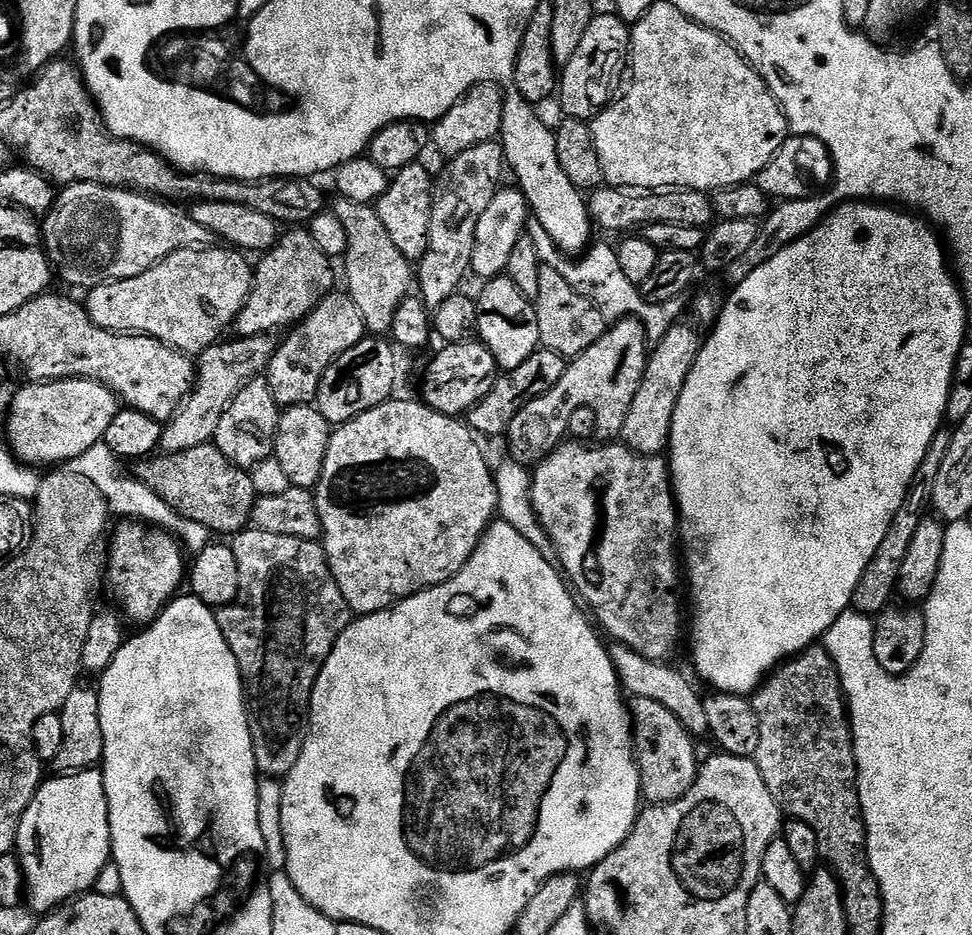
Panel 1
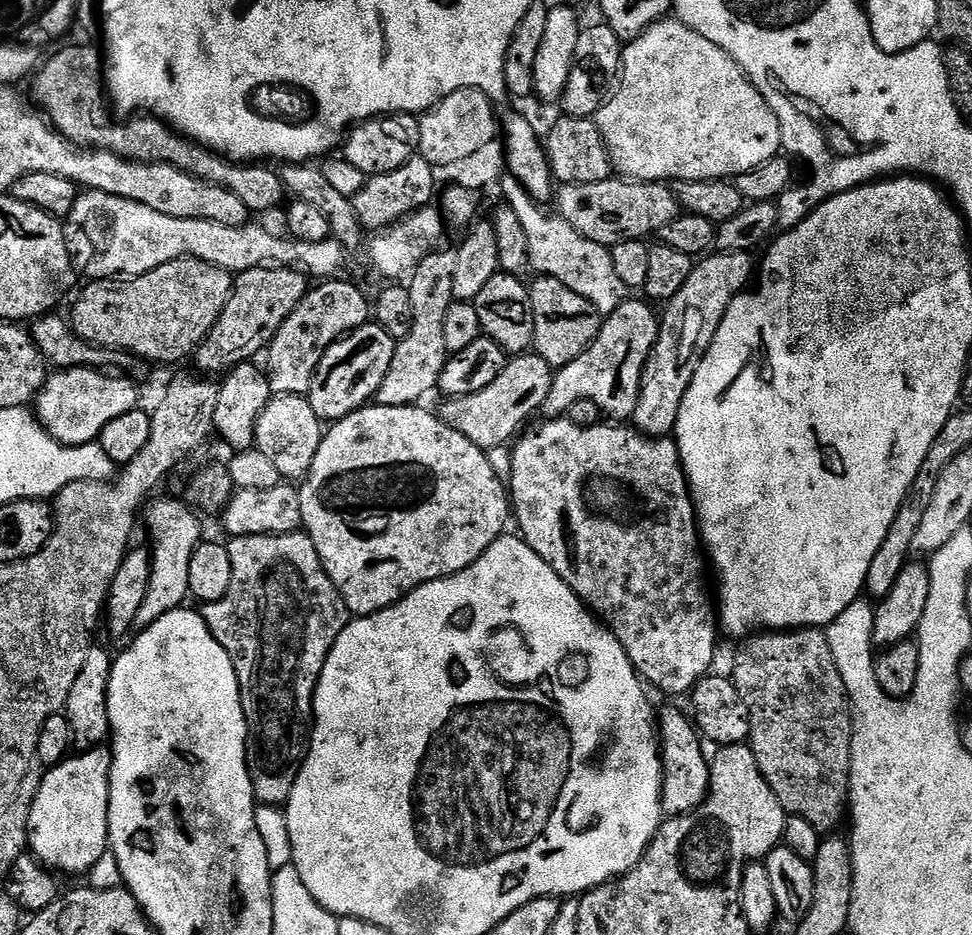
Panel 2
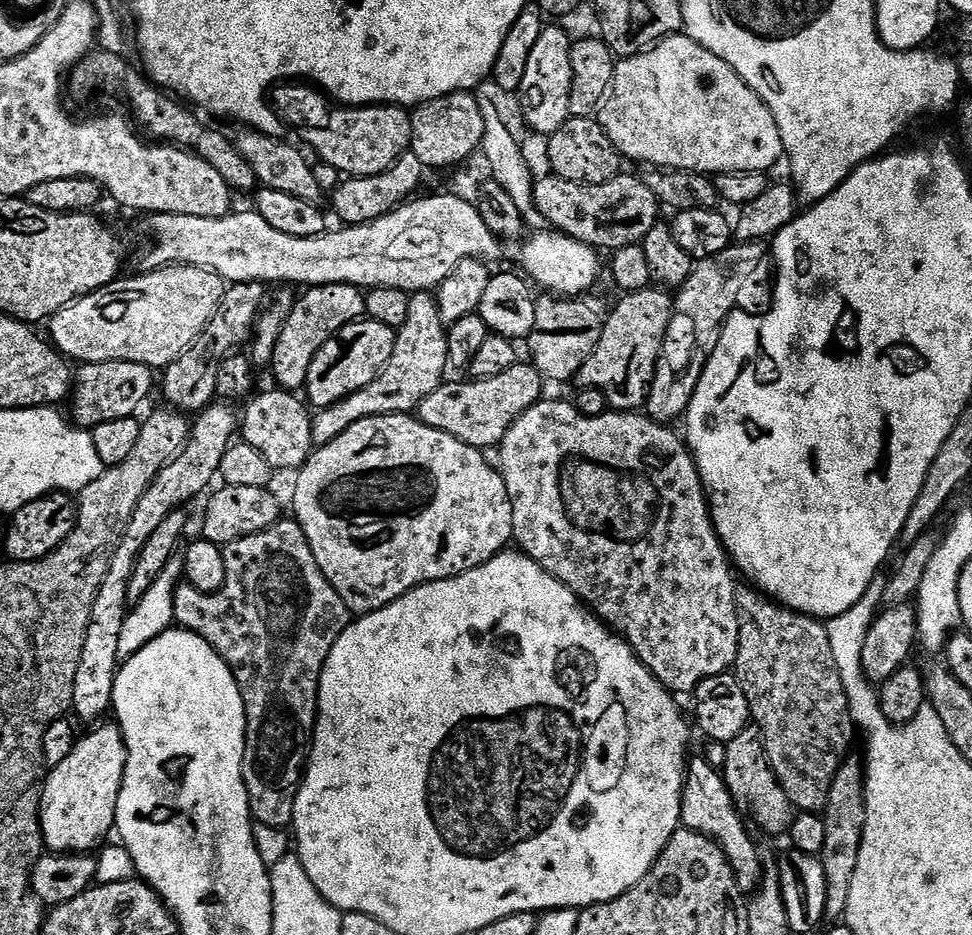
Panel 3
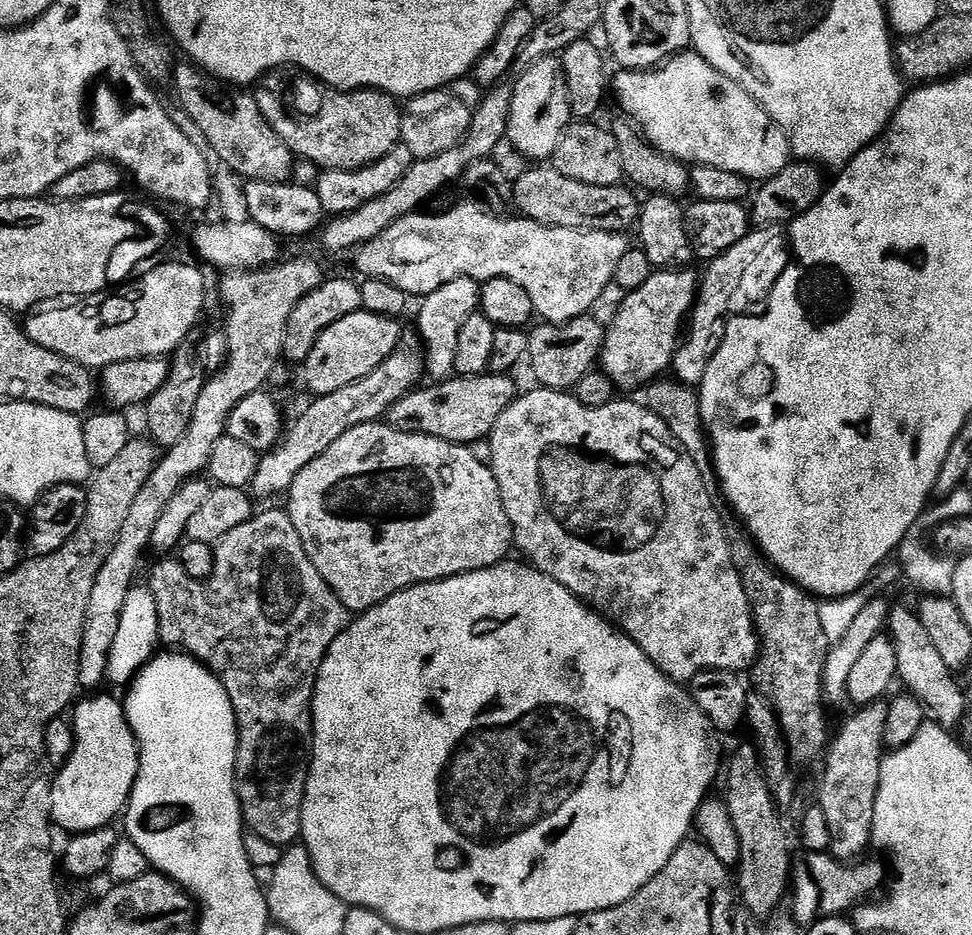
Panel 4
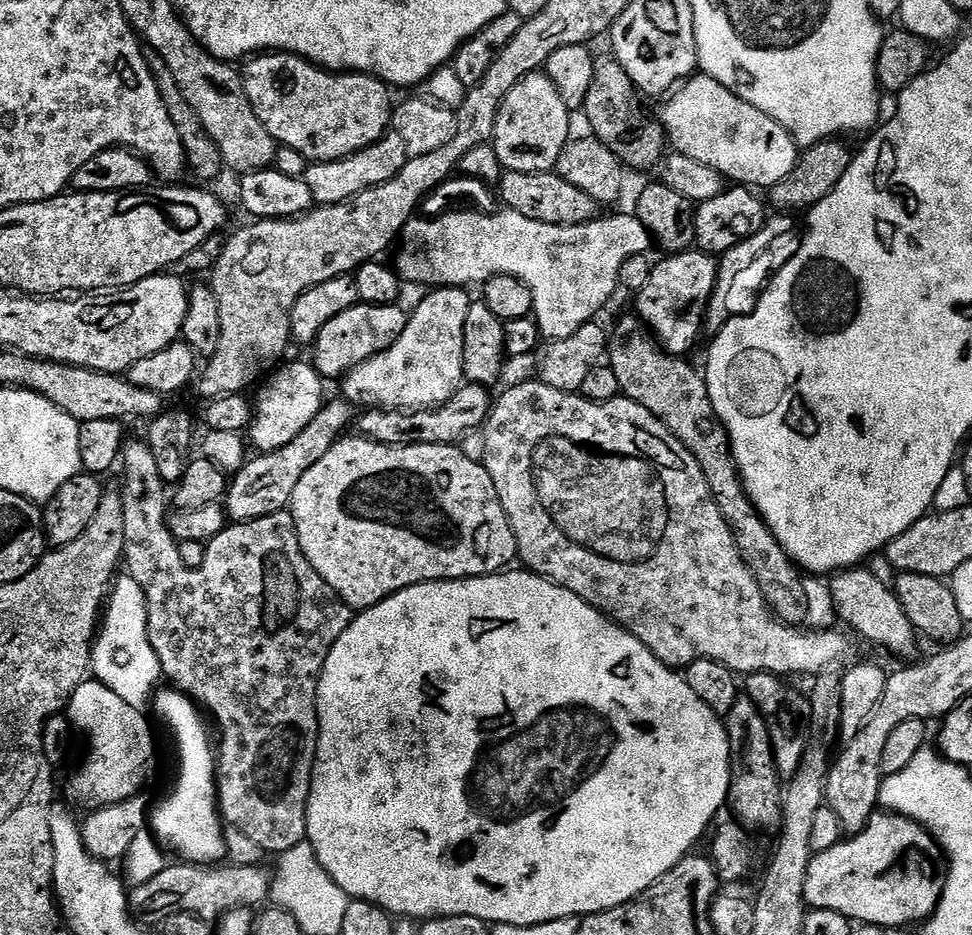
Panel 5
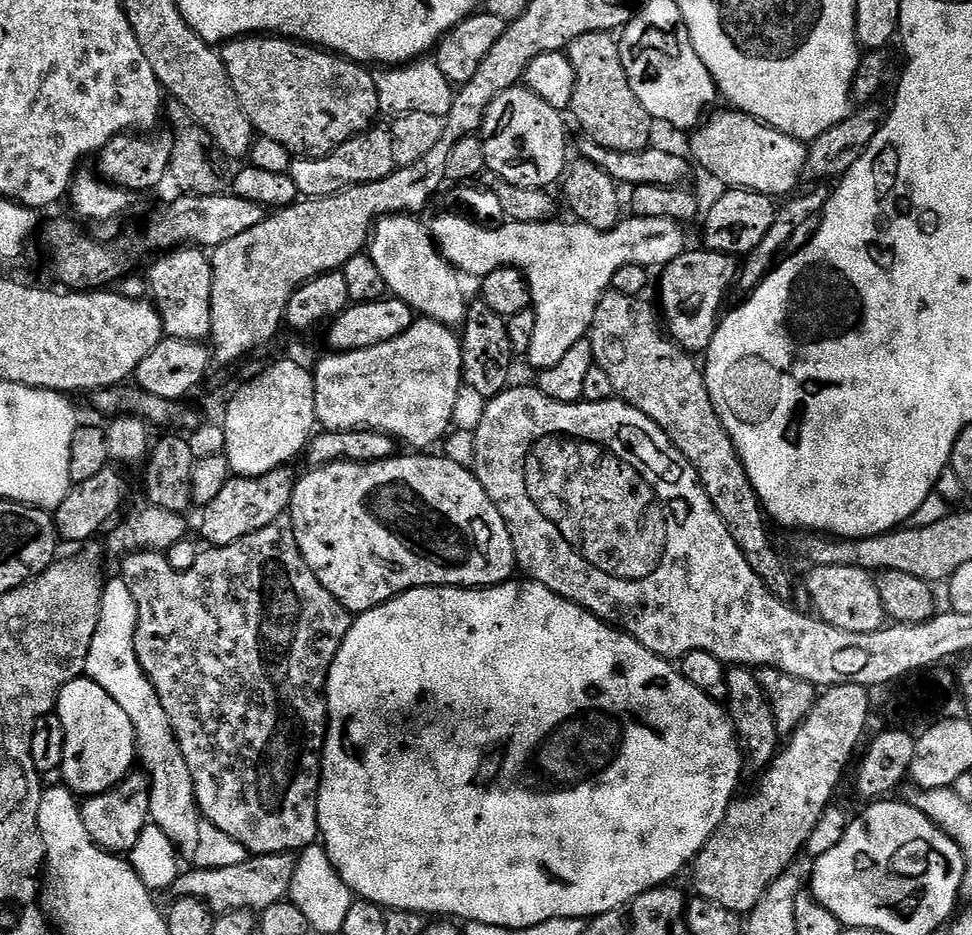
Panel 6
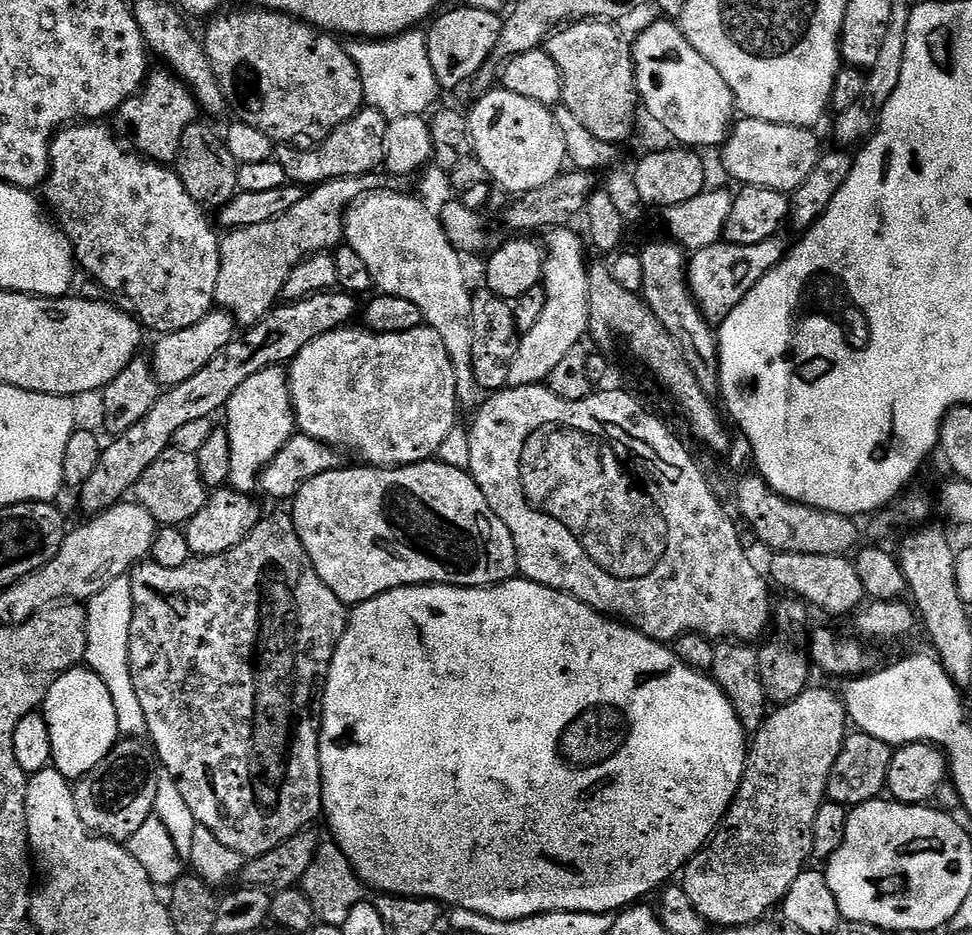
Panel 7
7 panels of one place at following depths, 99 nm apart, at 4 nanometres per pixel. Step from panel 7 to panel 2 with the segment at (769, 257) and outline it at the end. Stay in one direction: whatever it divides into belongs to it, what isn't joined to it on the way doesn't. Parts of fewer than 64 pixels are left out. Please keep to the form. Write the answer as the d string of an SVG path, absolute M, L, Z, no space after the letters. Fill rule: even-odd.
M625 299L618 310L607 313L600 325L598 338L574 362L559 369L552 377L552 389L542 412L548 418L560 418L579 400L598 402L605 417L627 421L634 414L640 397L642 374L660 333L661 317L647 299ZM652 307L652 308L651 308Z

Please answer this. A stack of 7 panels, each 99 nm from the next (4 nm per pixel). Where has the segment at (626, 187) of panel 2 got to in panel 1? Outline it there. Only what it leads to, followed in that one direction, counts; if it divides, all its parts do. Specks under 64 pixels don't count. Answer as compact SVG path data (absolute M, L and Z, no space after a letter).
M601 186L587 197L587 201L588 214L592 218L593 225L597 229L605 228L608 232L624 232L620 234L635 233L637 230L643 230L647 224L673 224L674 226L694 226L695 228L707 229L714 220L712 196L709 193L690 190L689 188L665 188L637 194L632 190Z

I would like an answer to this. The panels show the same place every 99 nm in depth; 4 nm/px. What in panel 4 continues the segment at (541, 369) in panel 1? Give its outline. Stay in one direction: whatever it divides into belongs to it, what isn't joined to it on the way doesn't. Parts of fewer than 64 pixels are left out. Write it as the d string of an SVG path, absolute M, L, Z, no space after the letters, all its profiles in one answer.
M508 374L453 375L447 380L433 383L433 388L421 386L390 406L386 422L390 427L410 434L426 434L446 442L476 446L483 436L484 439L491 437L494 422L502 418L502 410L516 400L518 389L512 378Z

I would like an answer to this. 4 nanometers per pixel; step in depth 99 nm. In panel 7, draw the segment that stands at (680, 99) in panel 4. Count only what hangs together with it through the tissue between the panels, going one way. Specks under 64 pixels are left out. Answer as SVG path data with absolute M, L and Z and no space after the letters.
M740 118L722 145L724 168L740 186L762 186L785 194L796 191L820 161L822 147L812 128L795 128L765 120Z

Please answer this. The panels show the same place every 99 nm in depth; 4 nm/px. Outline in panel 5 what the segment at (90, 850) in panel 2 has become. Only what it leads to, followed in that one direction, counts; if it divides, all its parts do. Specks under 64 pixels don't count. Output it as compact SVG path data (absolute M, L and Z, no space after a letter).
M89 678L74 690L68 699L66 715L77 729L80 728L88 735L88 744L92 749L88 752L88 761L80 768L80 792L88 800L93 800L93 805L107 806L129 800L141 791L144 779L148 776L148 759L152 756L152 744L148 741L148 724L144 720L136 721L137 709L131 708L114 690L95 678Z

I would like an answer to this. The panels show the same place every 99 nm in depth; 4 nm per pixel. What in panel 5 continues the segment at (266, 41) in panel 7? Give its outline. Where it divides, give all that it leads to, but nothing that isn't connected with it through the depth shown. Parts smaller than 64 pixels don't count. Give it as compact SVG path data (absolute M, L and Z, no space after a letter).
M257 54L242 68L246 98L277 145L298 150L310 162L334 162L374 146L391 129L394 99L389 85L367 72L329 72L291 54Z

